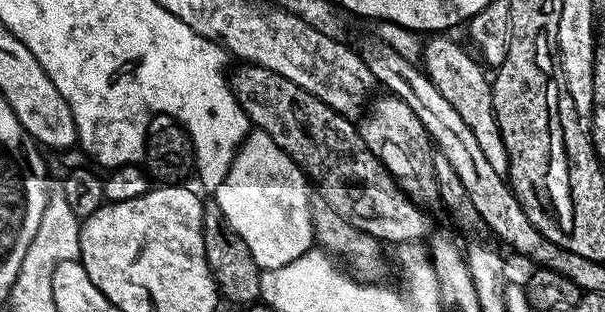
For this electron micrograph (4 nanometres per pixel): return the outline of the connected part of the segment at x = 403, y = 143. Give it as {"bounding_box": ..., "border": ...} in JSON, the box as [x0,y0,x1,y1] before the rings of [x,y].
{"bounding_box":[358,92,439,204],"border":[[[390,92],[383,94],[375,103],[370,103],[369,109],[362,115],[358,123],[359,135],[365,140],[369,152],[381,160],[381,164],[395,178],[396,183],[408,198],[415,203],[433,204],[439,202],[439,188],[435,175],[435,154],[433,143],[425,127],[418,120],[405,101],[395,97]]]}

